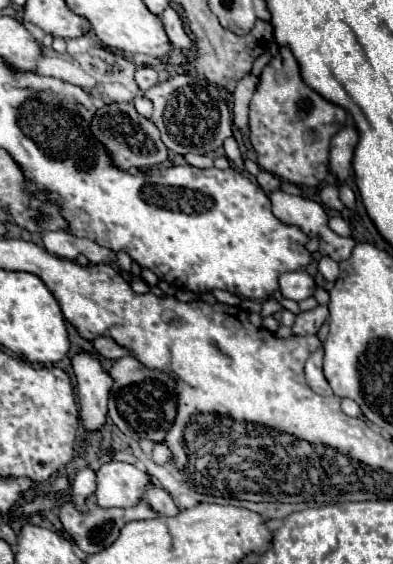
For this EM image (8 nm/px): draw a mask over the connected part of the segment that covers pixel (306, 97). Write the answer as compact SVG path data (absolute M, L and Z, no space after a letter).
M280 47L282 67L274 73L262 71L258 77L258 87L250 101L250 141L258 155L258 165L272 173L282 181L290 181L298 187L316 187L328 175L328 153L330 153L330 139L346 125L346 111L326 99L322 99L316 91L312 91L300 77L298 63L288 47Z

